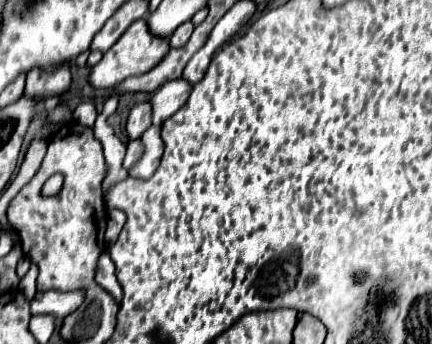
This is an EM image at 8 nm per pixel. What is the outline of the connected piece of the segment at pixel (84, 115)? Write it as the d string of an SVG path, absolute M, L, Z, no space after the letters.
M83 102L83 104L79 104L77 108L75 108L75 120L79 122L79 124L83 124L83 126L93 126L93 122L95 122L95 118L97 118L97 110L95 110L95 106L93 106L93 102Z

